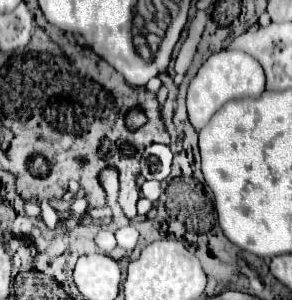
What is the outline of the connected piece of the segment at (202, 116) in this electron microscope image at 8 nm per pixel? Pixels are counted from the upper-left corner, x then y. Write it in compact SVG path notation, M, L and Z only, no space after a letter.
M219 50L207 58L207 62L199 68L197 76L191 80L187 90L187 110L189 122L195 130L201 130L211 116L229 100L239 98L259 98L265 92L265 74L255 58L239 50Z

